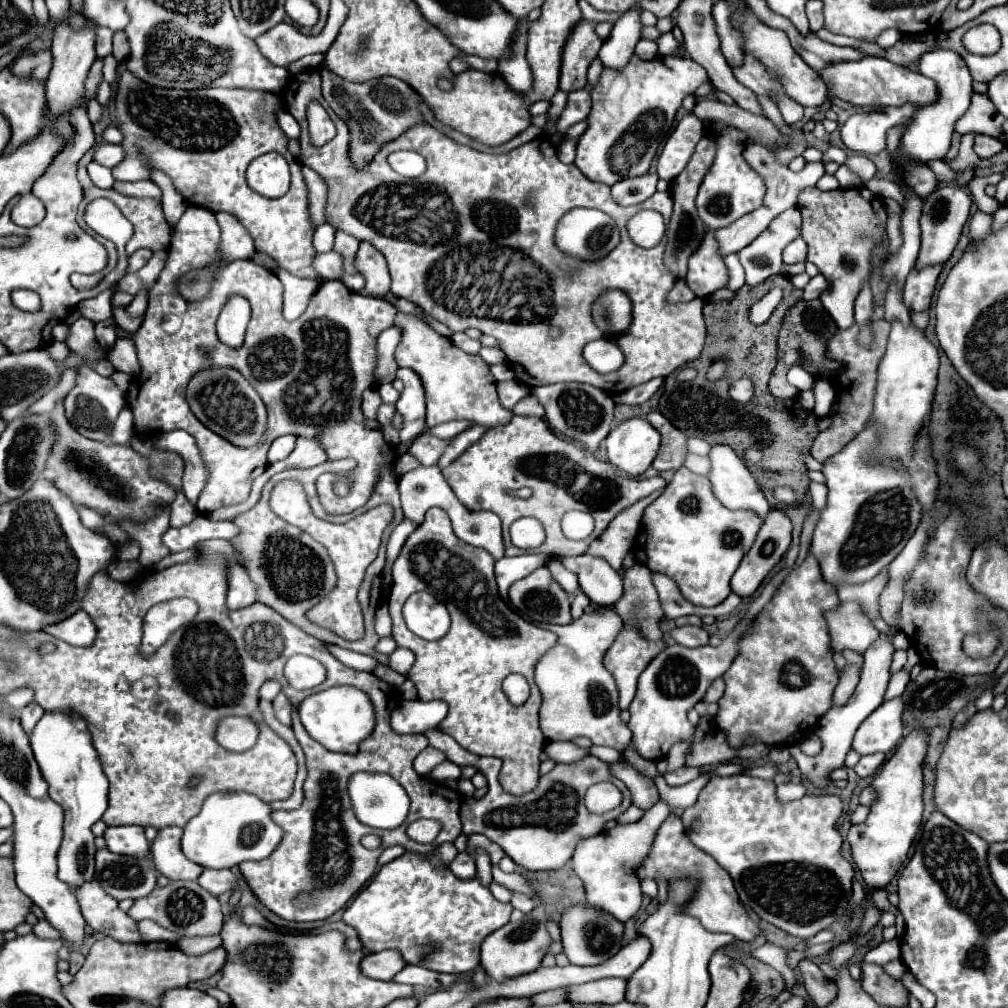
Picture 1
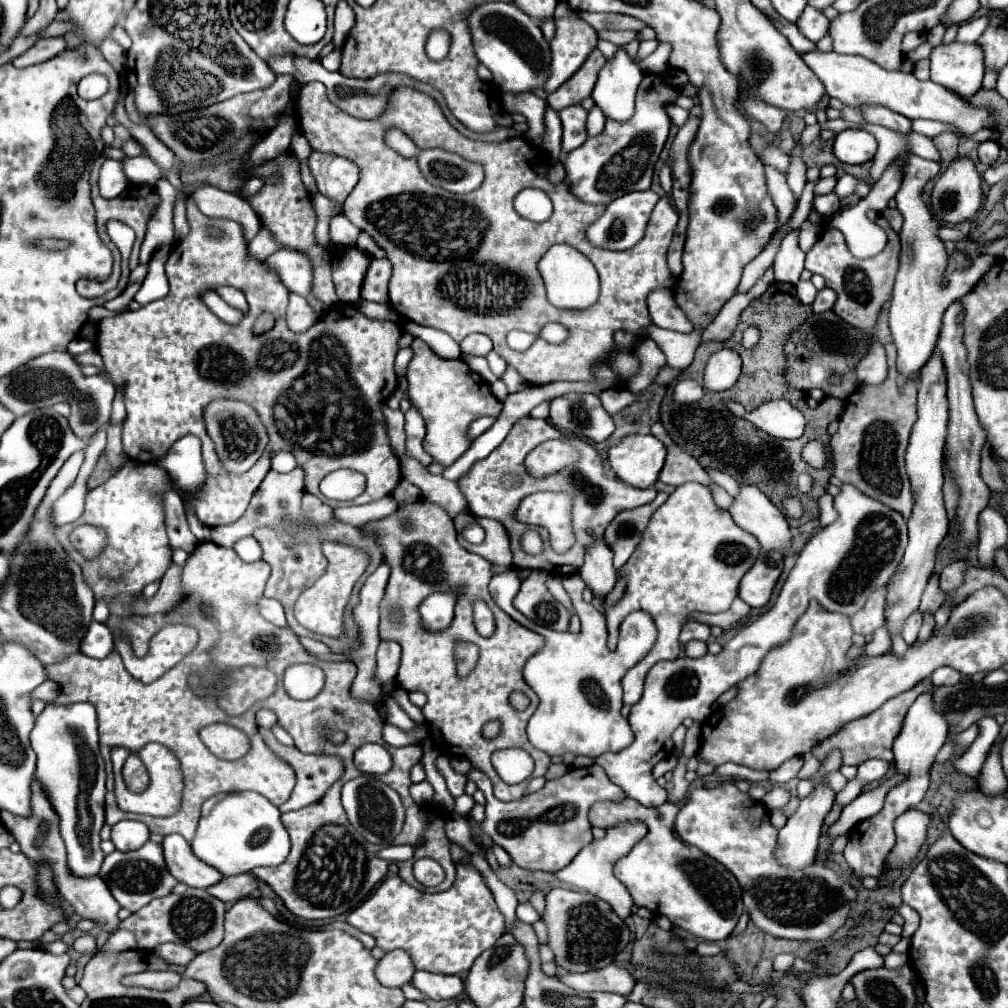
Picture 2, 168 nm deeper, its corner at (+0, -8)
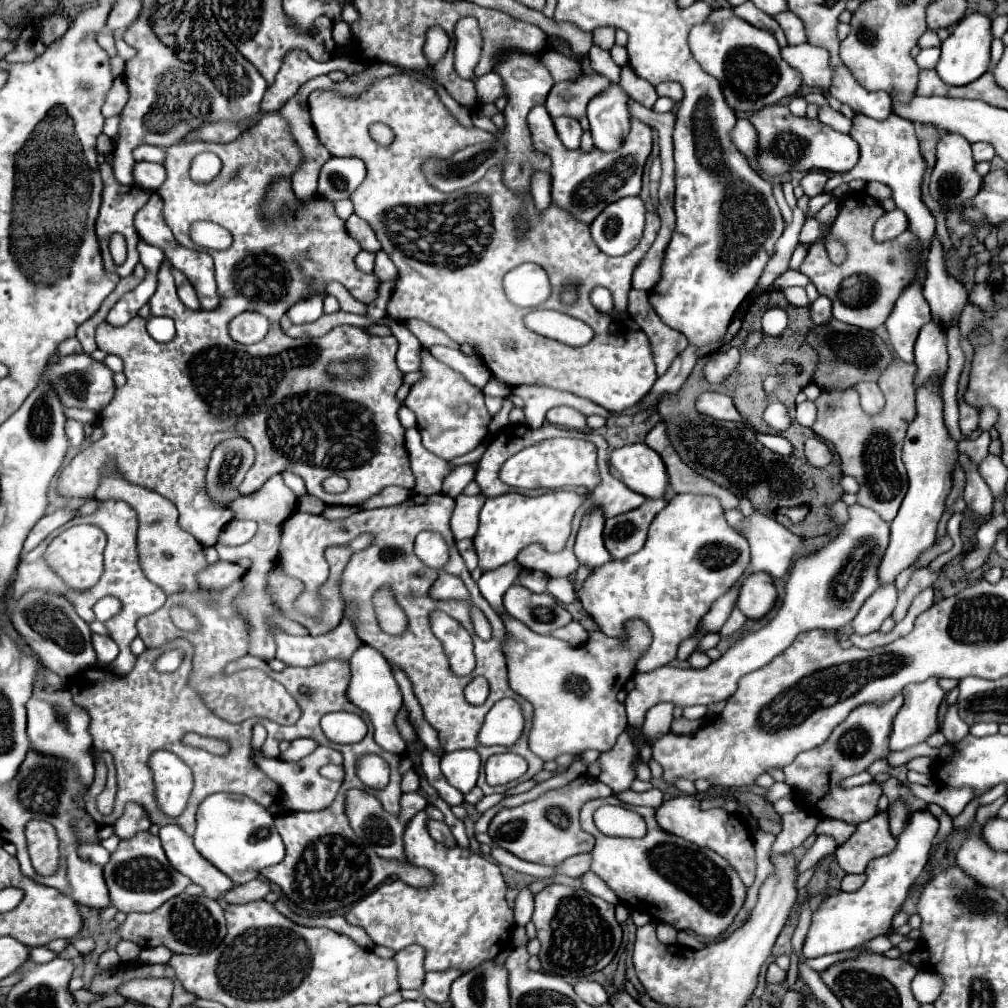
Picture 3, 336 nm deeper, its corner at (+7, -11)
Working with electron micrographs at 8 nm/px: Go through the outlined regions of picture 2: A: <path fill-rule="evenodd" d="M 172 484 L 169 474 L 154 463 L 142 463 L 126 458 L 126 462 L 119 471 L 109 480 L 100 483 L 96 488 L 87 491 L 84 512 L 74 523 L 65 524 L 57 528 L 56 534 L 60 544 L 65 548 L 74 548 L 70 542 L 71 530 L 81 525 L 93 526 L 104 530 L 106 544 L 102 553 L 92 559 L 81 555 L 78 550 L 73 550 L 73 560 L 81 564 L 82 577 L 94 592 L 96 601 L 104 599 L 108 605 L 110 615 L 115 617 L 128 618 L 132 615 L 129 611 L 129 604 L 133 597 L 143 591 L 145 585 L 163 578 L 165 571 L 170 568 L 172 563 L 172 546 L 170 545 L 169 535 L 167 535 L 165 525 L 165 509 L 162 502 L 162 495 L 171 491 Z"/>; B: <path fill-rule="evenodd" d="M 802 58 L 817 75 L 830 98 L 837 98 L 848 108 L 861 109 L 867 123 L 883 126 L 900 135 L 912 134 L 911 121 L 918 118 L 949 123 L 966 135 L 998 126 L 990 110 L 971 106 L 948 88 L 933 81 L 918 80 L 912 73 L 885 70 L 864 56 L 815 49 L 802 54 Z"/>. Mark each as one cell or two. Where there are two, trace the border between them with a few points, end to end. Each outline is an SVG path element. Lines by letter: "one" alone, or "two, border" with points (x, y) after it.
A: one
B: two, border (859, 108), (863, 105), (880, 105), (901, 113), (911, 120)

